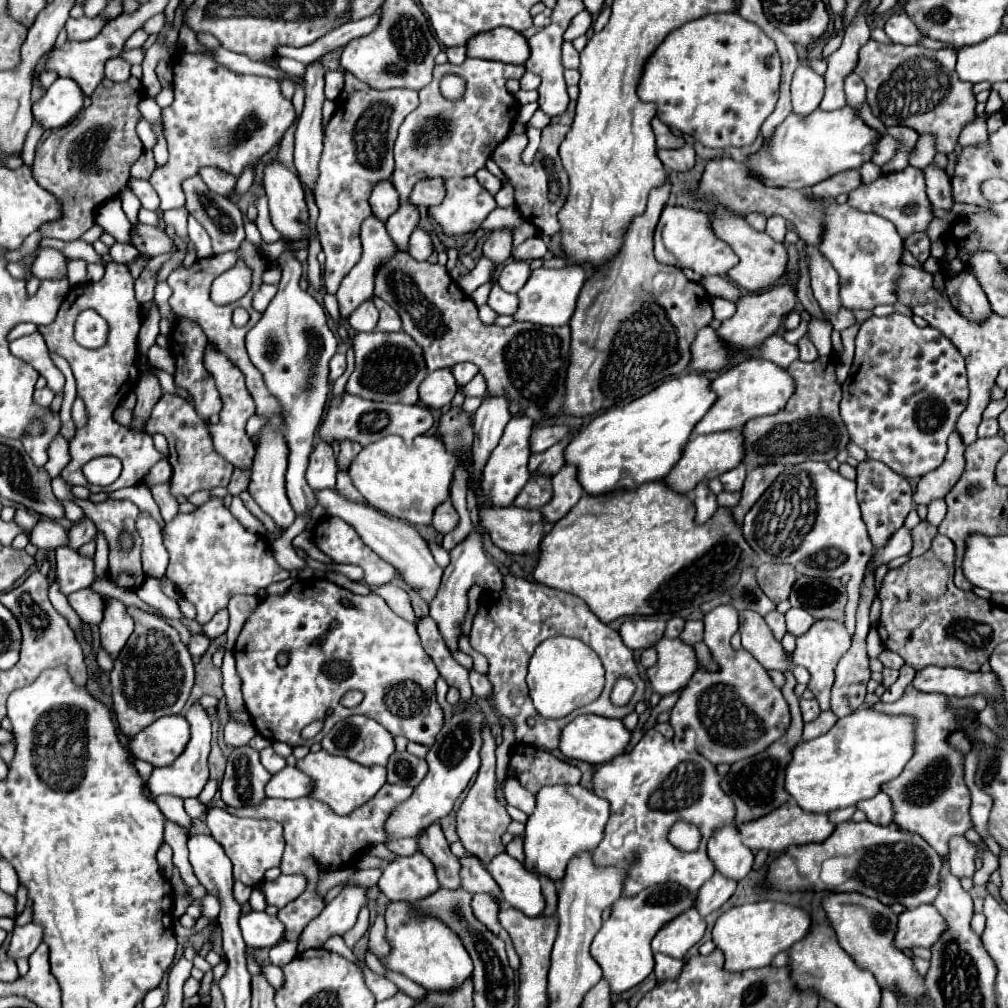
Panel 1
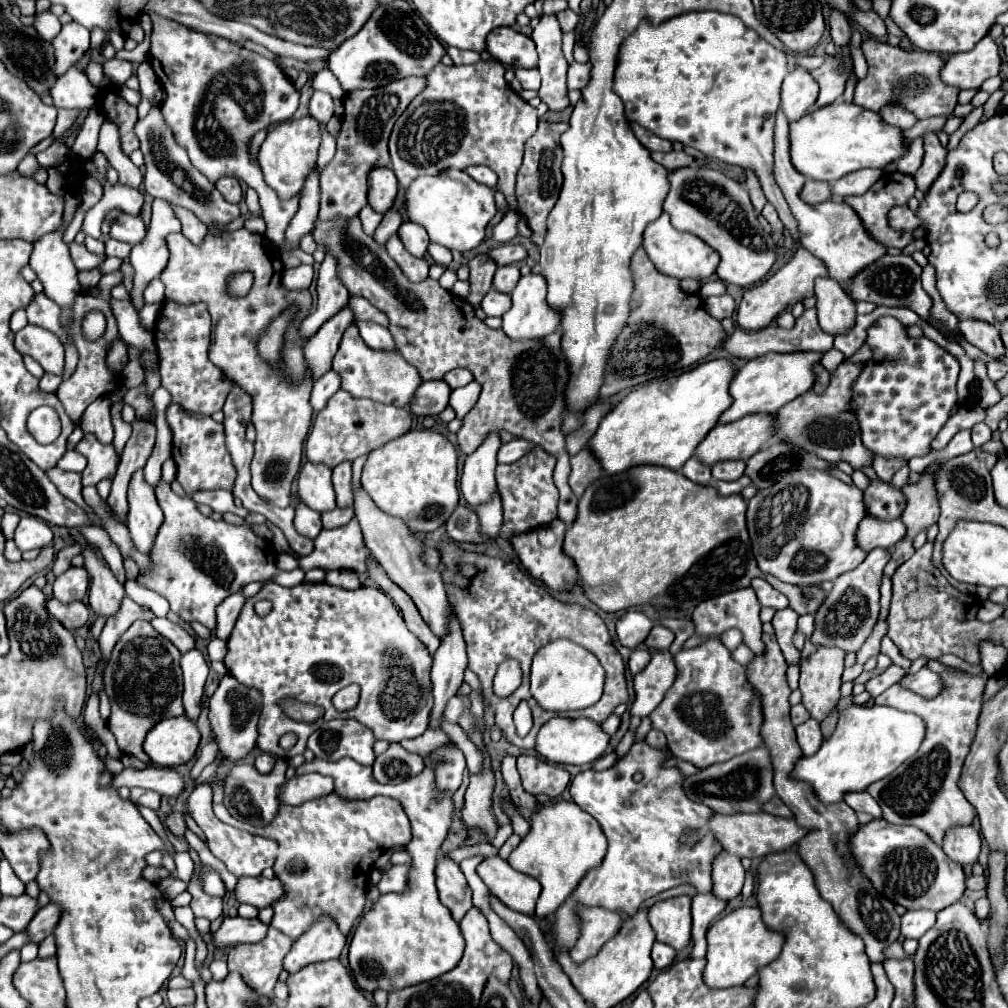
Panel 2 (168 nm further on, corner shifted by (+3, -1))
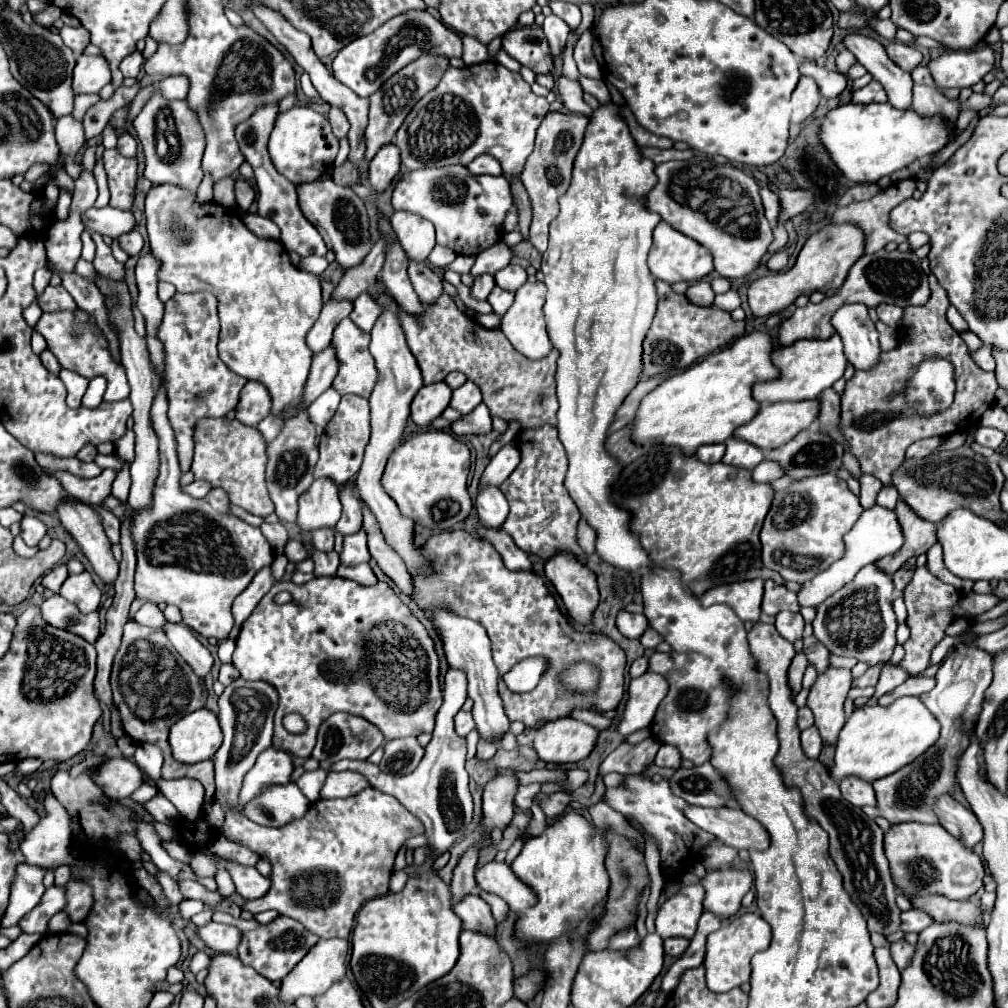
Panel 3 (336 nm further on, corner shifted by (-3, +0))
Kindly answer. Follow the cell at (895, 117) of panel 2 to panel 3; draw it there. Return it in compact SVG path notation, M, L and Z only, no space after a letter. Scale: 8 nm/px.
M848 34L844 38L844 46L858 58L862 66L878 80L884 90L888 92L888 102L894 108L910 108L912 100L912 78L910 72L898 68L886 54L884 46L868 36L862 34Z

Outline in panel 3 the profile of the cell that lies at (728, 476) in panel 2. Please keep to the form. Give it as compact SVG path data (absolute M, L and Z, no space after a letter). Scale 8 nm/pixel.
M728 438L726 440L726 454L722 462L732 464L732 466L742 466L742 468L754 468L764 460L764 452L740 438Z

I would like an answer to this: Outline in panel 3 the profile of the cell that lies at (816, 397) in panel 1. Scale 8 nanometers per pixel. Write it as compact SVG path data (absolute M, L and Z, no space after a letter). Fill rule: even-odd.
M930 274L930 290L932 290L932 296L924 306L906 306L904 308L904 316L901 321L901 328L904 331L902 332L902 344L892 352L884 352L882 360L880 360L878 368L874 368L874 372L856 372L854 378L846 382L846 390L842 396L842 434L846 436L846 440L850 440L850 452L854 452L854 456L858 456L858 460L862 464L862 472L874 474L882 484L890 484L890 472L894 468L898 468L898 464L902 464L904 454L912 442L930 438L930 436L950 436L954 432L962 432L966 428L976 426L980 416L988 408L994 406L994 392L998 390L994 372L984 372L974 364L974 360L970 360L968 346L964 344L960 334L948 324L946 308L950 302L948 302L946 292L940 288L938 280L932 274ZM934 356L946 358L948 362L952 362L956 394L954 394L954 402L946 410L940 410L932 416L920 416L912 406L906 404L902 390L906 388L908 380L912 378L912 374L920 366L920 362L934 358Z

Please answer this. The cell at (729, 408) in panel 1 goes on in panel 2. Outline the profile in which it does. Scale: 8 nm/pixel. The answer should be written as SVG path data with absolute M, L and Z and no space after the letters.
M766 353L758 359L744 363L730 381L730 397L734 399L730 409L720 415L718 423L732 423L746 415L754 413L776 413L782 405L794 401L798 395L808 391L814 385L812 365L820 361L822 353Z

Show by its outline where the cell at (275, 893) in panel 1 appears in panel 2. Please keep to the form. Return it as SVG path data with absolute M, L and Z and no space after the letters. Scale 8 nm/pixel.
M260 875L260 877L244 877L244 879L240 877L238 879L236 899L240 903L248 903L258 909L264 909L282 897L284 897L284 883L278 881L278 877L266 879Z

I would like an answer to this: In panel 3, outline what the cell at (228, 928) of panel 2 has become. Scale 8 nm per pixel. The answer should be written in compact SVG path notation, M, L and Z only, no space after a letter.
M208 922L204 926L196 926L198 936L204 940L206 946L210 946L216 952L234 952L238 948L240 932L234 926L228 924L218 924L218 922Z

